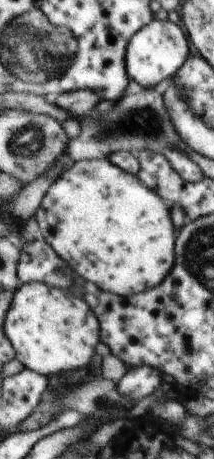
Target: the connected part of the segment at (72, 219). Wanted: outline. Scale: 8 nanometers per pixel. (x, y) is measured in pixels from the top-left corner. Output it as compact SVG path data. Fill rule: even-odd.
M109 158L79 160L71 168L61 172L61 175L51 184L47 193L43 196L40 206L37 208L36 217L42 233L41 238L55 250L58 257L61 257L76 275L87 279L87 281L93 281L93 284L97 285L98 289L114 293L122 298L131 297L138 293L143 293L147 289L157 287L168 276L173 267L177 229L171 223L170 210L165 205L165 201L152 188L147 187L136 175L119 169L112 161L109 161Z

